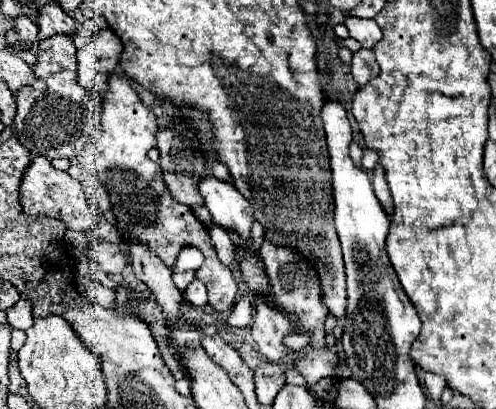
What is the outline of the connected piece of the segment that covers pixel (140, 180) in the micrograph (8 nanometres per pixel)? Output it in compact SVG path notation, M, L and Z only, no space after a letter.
M112 74L110 92L102 102L102 138L96 148L100 152L100 180L108 190L112 214L116 218L114 226L122 236L122 244L130 246L130 240L146 244L146 248L150 248L150 252L154 252L168 268L174 266L184 244L200 248L204 264L194 270L194 276L206 284L208 304L218 312L228 312L236 302L238 282L218 260L208 228L194 216L192 208L172 200L164 186L160 166L148 158L148 150L156 146L156 134L156 116L140 102L136 90L132 90L122 76Z

